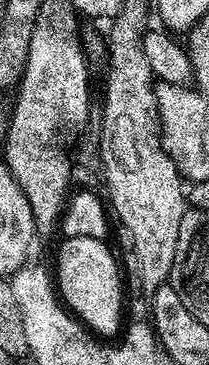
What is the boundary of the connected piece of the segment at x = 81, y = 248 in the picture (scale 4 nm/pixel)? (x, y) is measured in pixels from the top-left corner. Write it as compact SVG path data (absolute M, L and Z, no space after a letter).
M67 237L63 242L60 256L56 259L56 271L54 270L59 298L89 332L97 336L112 335L116 330L119 332L126 287L122 282L122 267L114 251L112 256L111 249L107 247L109 244L94 237Z

